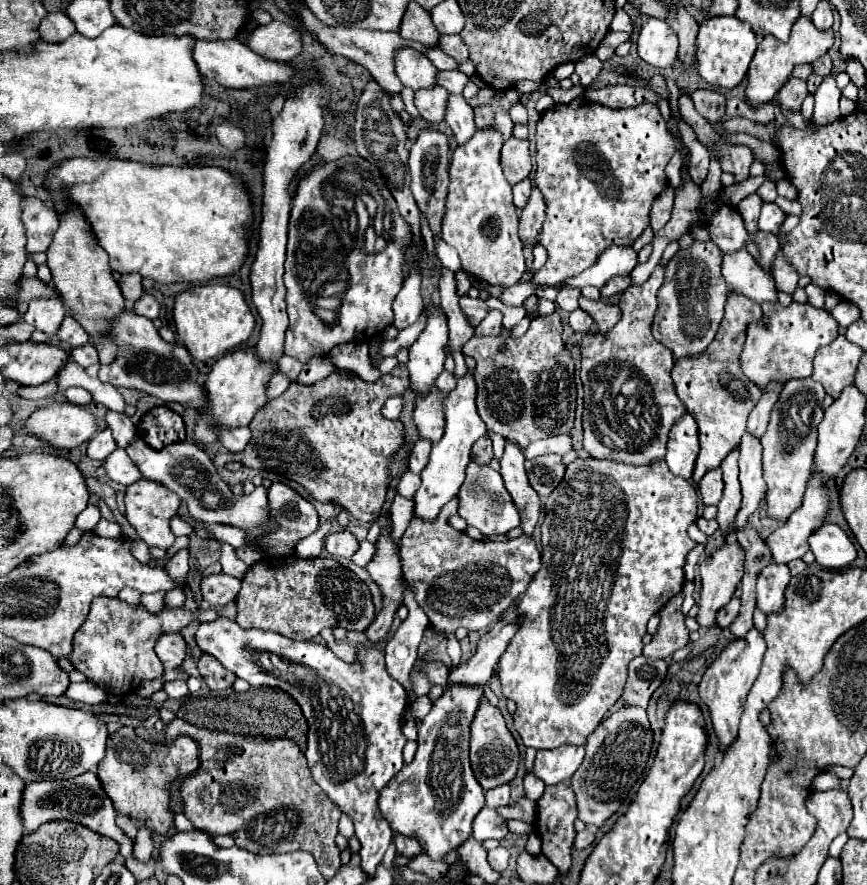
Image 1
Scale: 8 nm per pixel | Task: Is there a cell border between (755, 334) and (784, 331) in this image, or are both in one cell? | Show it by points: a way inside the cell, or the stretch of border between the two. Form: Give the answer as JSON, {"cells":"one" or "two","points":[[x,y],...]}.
{"cells":"one","points":[[762,336]]}

